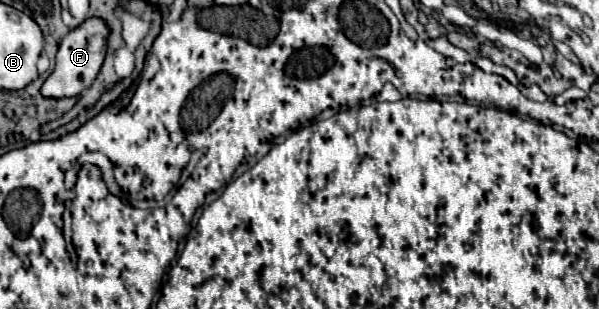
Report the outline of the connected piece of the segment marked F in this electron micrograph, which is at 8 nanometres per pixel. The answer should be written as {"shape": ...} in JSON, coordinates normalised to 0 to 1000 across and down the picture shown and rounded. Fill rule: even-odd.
{"shape":[[[162,55],[145,61],[139,81],[125,87],[122,100],[115,100],[109,113],[105,139],[98,146],[92,223],[75,256],[75,269],[68,282],[68,307],[75,320],[105,320],[105,314],[129,314],[139,288],[145,288],[159,262],[159,249],[162,249],[162,236],[165,236],[165,223],[172,210],[179,107],[182,107],[182,94]]]}

